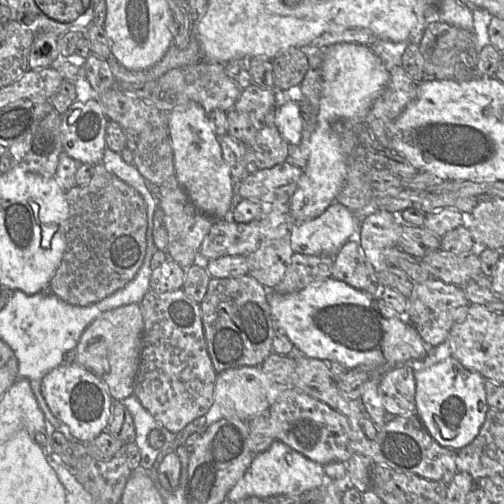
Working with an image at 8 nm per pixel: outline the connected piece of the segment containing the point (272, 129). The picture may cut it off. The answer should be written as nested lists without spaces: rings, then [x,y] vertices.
[[[251,83],[242,90],[227,113],[227,133],[237,140],[244,149],[244,163],[247,174],[271,168],[288,159],[289,143],[283,138],[275,123],[276,110],[274,90]]]

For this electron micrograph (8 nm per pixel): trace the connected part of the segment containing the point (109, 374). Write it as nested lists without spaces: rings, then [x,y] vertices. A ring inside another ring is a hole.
[[[134,303],[100,314],[87,326],[78,341],[75,362],[102,380],[114,401],[123,401],[134,394],[134,381],[142,347],[142,332],[141,307],[139,303]]]

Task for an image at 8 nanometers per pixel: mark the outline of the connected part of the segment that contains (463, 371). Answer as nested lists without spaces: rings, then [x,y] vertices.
[[[455,357],[414,372],[417,414],[438,444],[455,451],[471,443],[478,435],[488,410],[485,378],[464,367]]]

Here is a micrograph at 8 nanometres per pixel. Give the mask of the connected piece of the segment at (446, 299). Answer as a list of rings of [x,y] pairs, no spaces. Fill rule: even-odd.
[[[431,277],[414,284],[412,293],[407,299],[409,323],[428,348],[437,347],[448,339],[452,326],[460,316],[461,308],[467,304],[468,300],[461,286]]]

